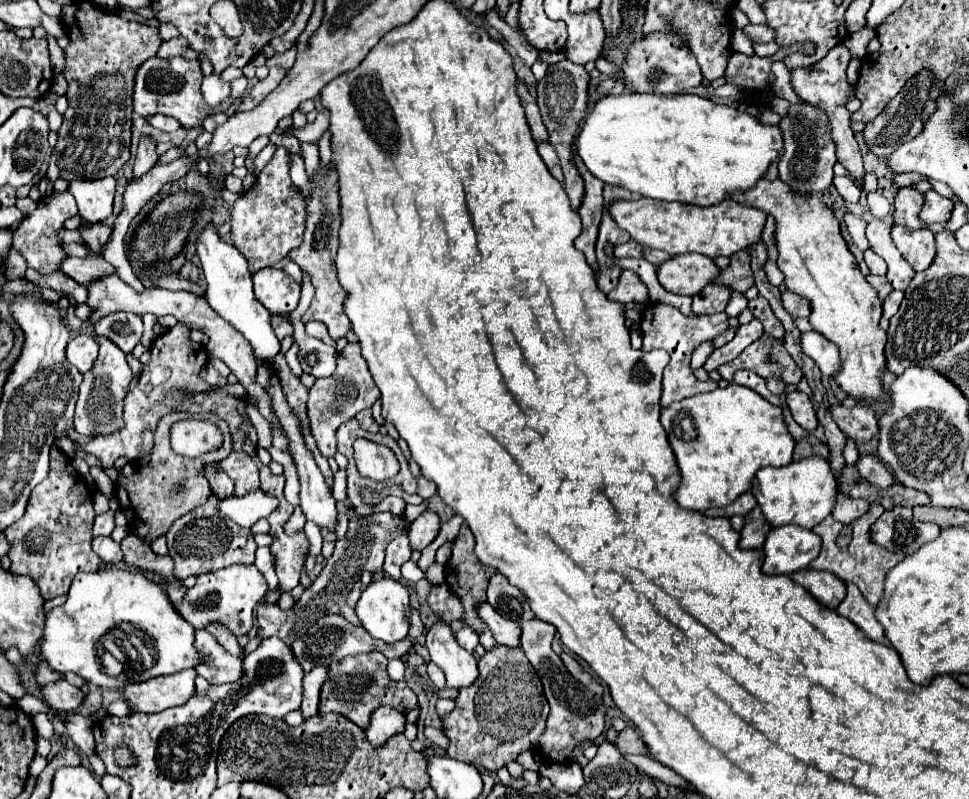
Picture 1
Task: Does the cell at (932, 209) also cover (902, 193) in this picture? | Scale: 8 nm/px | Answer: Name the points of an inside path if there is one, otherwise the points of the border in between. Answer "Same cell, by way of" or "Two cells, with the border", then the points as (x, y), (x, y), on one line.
Two cells, with the border (924, 194), (925, 203), (922, 205), (922, 210), (918, 213), (918, 219), (921, 219), (922, 223), (925, 223), (926, 225)

